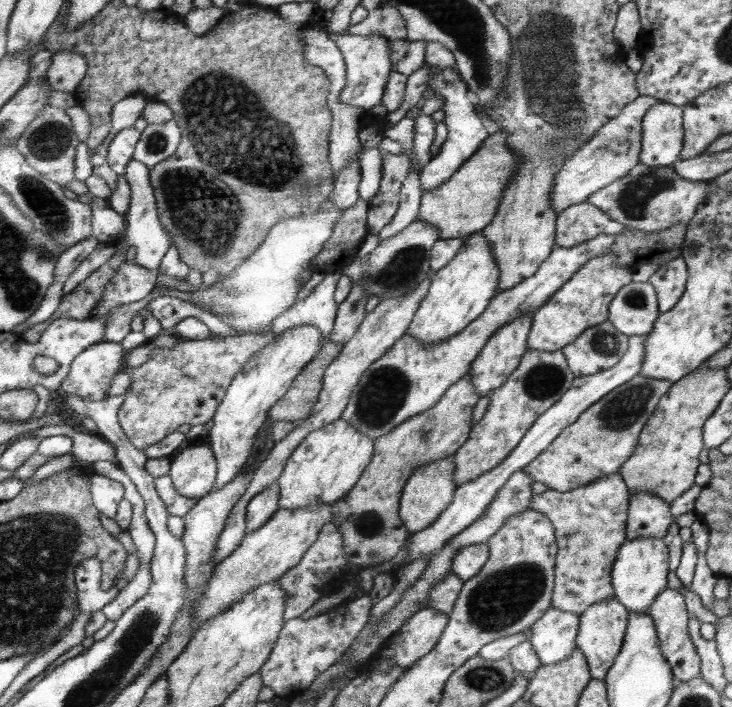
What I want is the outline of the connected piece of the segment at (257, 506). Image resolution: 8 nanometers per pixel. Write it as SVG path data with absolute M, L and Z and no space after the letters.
M279 482L271 484L264 492L261 492L249 506L249 532L254 532L265 526L269 520L281 509L282 487Z

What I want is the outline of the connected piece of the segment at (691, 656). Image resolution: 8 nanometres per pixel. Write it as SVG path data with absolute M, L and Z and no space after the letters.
M664 589L654 603L648 609L648 615L654 620L658 643L664 659L670 664L672 674L674 675L675 686L676 682L686 682L693 678L700 677L701 663L695 647L689 635L688 618L690 614L686 610L685 593L678 590Z

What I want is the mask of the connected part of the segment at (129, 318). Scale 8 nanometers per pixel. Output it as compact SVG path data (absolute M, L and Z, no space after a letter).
M149 296L140 302L131 302L130 304L121 304L108 314L107 335L105 340L110 342L121 343L133 331L133 320L141 314L151 303L152 298Z

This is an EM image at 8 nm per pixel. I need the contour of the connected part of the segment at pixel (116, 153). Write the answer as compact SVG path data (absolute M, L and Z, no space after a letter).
M146 115L142 116L136 125L120 132L109 150L108 163L119 176L127 176L130 162L135 158L135 152L150 123Z

